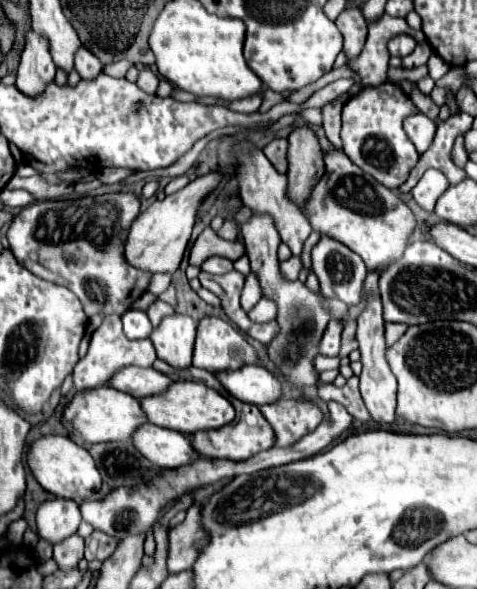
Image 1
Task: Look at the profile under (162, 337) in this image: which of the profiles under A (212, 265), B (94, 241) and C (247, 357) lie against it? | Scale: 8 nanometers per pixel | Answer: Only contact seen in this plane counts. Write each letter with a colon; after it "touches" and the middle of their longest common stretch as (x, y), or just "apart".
A: apart
B: apart
C: touches (194, 343)

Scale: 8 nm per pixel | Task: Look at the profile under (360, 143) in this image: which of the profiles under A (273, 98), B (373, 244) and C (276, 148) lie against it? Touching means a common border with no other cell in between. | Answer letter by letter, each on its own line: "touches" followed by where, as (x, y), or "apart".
A: apart
B: touches (368, 173)
C: apart

